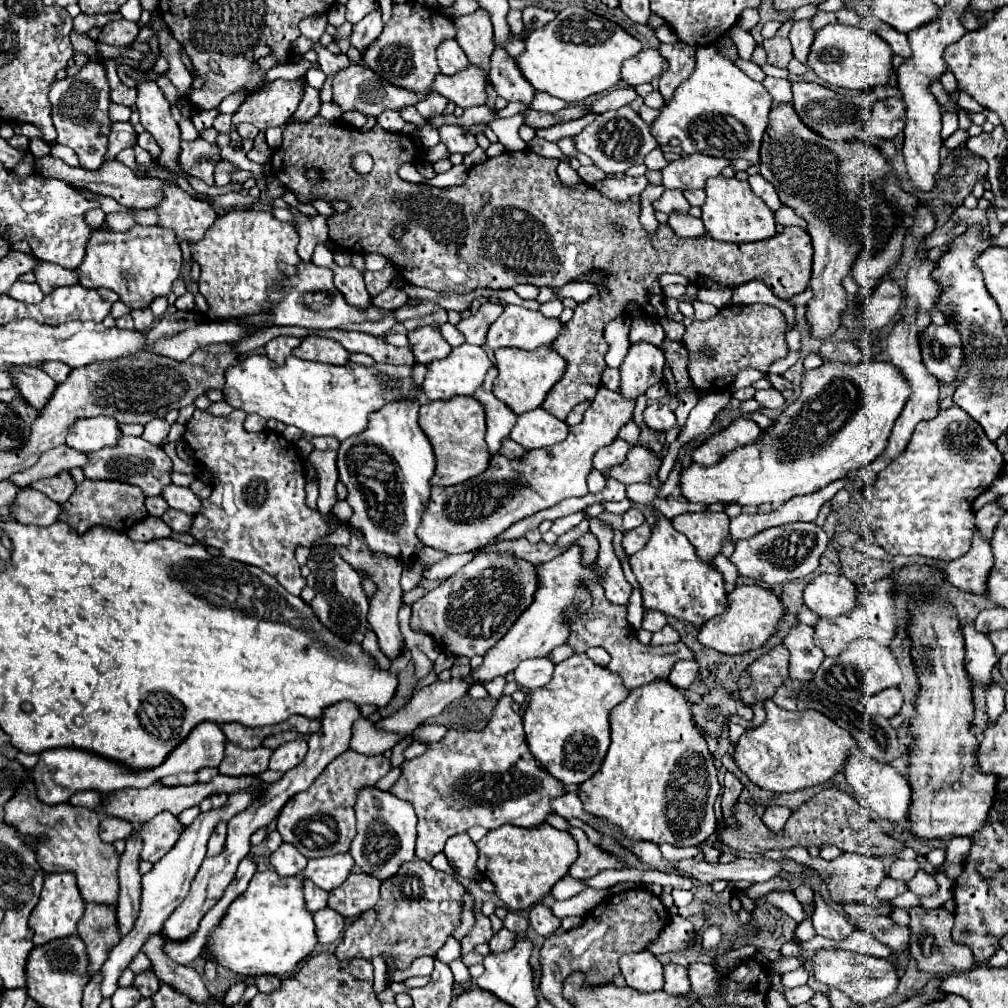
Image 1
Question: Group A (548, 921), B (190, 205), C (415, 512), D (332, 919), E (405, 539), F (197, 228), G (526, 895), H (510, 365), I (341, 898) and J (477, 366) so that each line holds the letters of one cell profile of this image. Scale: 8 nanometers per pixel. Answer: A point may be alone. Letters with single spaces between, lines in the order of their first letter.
A
B F
C E
D
G
H
I
J

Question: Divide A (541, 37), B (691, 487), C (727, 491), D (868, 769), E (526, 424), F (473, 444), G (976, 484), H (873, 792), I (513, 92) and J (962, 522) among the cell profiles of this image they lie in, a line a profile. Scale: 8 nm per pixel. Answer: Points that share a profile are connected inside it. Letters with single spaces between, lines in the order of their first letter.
A
B C
D H
E
F
G J
I

